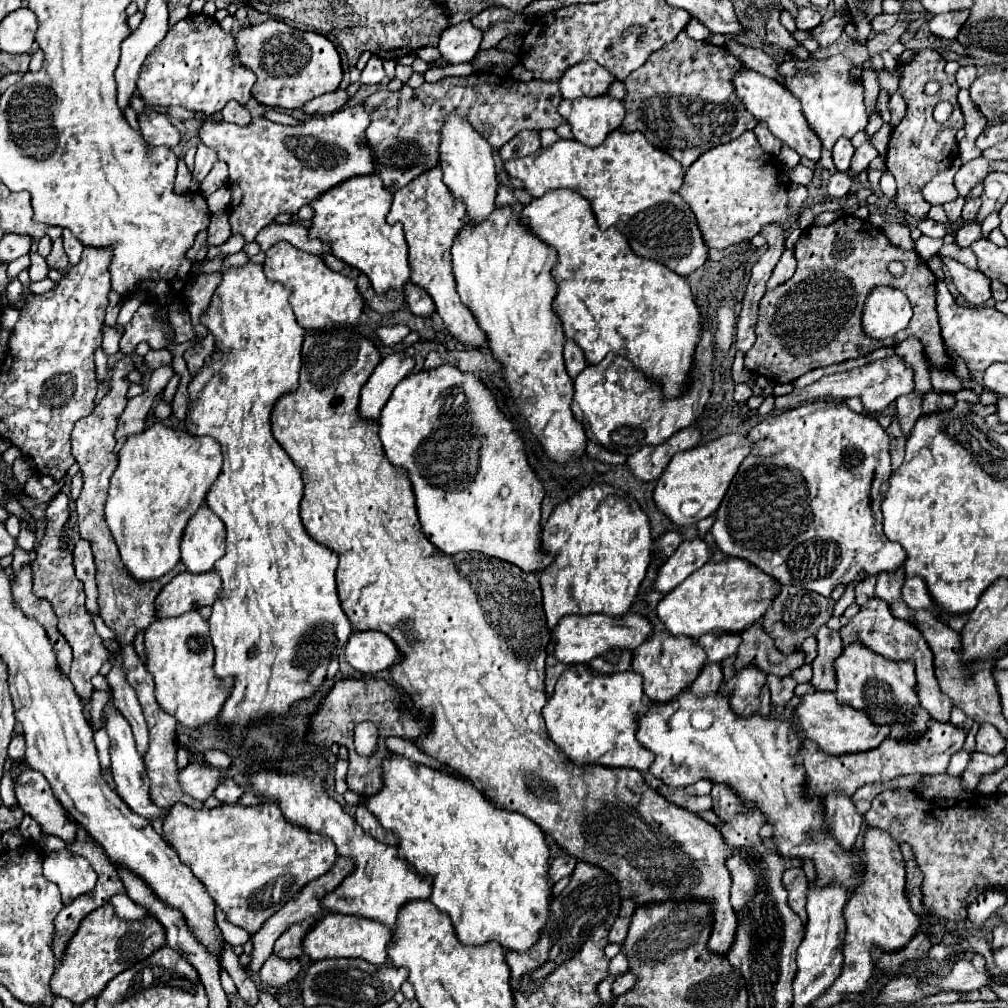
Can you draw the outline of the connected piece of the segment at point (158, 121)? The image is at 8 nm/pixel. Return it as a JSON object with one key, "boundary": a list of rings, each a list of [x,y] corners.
{"boundary":[[[144,108],[144,112],[138,114],[140,132],[150,146],[168,146],[174,148],[180,142],[180,132],[170,124],[170,120],[156,110]]]}

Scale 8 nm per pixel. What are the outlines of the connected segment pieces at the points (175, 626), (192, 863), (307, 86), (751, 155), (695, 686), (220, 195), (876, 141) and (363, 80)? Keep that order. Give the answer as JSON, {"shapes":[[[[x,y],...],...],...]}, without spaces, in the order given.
{"shapes":[[[[196,610],[186,612],[178,618],[158,618],[156,622],[152,622],[146,628],[144,638],[146,638],[144,644],[146,644],[146,654],[148,654],[146,668],[150,670],[150,674],[156,680],[156,700],[158,700],[158,704],[168,714],[176,716],[178,724],[182,724],[182,726],[198,728],[200,724],[210,722],[222,710],[222,704],[230,696],[232,682],[218,680],[216,674],[214,674],[214,646],[212,646],[212,640],[210,640],[208,620],[204,620]]],[[[272,800],[256,806],[220,804],[200,810],[176,804],[166,814],[164,834],[180,860],[190,866],[212,900],[224,910],[226,918],[252,934],[302,886],[332,870],[338,858],[336,846],[328,836],[290,824],[278,802]]],[[[266,20],[240,28],[234,38],[234,60],[258,76],[252,96],[268,108],[300,108],[306,100],[338,90],[342,82],[340,54],[336,46],[318,32],[302,32],[280,20]]],[[[746,132],[736,142],[728,142],[718,148],[712,148],[710,152],[704,152],[688,168],[680,192],[682,192],[682,198],[694,210],[708,248],[728,248],[734,242],[750,242],[756,234],[760,234],[764,226],[774,222],[782,224],[784,229],[791,228],[792,224],[798,220],[798,214],[790,212],[788,208],[788,190],[780,188],[778,172],[780,168],[776,158],[774,156],[768,158],[768,154],[760,148],[758,140],[754,138],[754,132]]],[[[706,662],[690,688],[694,694],[712,694],[712,692],[718,692],[720,682],[722,682],[720,664],[718,662]]],[[[224,188],[222,192],[214,192],[210,194],[206,200],[208,200],[208,208],[210,212],[220,212],[220,210],[226,210],[228,204],[230,204],[230,188]]],[[[882,126],[882,128],[874,134],[872,144],[874,144],[874,148],[876,148],[880,154],[886,154],[888,142],[890,142],[890,134],[892,134],[892,126]]],[[[373,55],[363,69],[360,80],[354,82],[354,84],[350,84],[350,86],[348,86],[346,90],[348,90],[350,98],[354,98],[354,94],[356,94],[356,92],[362,85],[378,84],[385,76],[386,74],[383,68],[383,60],[381,58],[378,58],[378,56],[376,55]]]]}

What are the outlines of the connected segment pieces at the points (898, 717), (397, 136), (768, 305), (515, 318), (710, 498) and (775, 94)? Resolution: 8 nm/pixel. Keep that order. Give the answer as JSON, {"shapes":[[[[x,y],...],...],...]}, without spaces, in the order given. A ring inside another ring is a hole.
{"shapes":[[[[850,644],[836,658],[834,670],[836,670],[836,682],[838,682],[838,688],[836,688],[838,702],[850,704],[852,708],[862,708],[878,726],[890,724],[892,728],[890,738],[914,740],[922,732],[926,732],[930,716],[920,708],[920,702],[916,696],[916,674],[914,674],[912,660],[894,662],[894,660],[882,658],[880,654],[872,652],[864,644]]],[[[494,72],[448,76],[434,84],[422,84],[420,88],[404,86],[398,92],[380,90],[364,102],[364,108],[372,118],[366,138],[374,148],[374,174],[380,176],[390,192],[396,192],[422,172],[438,166],[442,118],[450,112],[458,112],[462,118],[470,120],[490,146],[498,150],[522,130],[544,130],[564,124],[566,120],[558,114],[560,102],[562,94],[556,82],[536,78],[530,82],[518,82],[510,76],[496,76]]],[[[846,214],[828,226],[812,224],[810,228],[806,228],[794,246],[794,254],[798,260],[798,268],[796,268],[794,276],[786,284],[768,290],[766,296],[762,298],[760,318],[758,318],[758,328],[756,328],[758,338],[756,338],[754,346],[746,352],[746,358],[744,358],[744,366],[750,372],[766,376],[768,380],[794,382],[798,376],[802,376],[814,368],[838,364],[838,362],[858,358],[858,356],[866,356],[868,352],[882,348],[882,346],[896,346],[908,336],[918,336],[922,340],[924,352],[934,366],[952,368],[952,360],[948,358],[948,354],[944,350],[944,340],[940,336],[940,326],[938,326],[936,294],[934,294],[936,276],[932,274],[928,264],[914,250],[902,250],[902,248],[890,244],[886,234],[880,228],[876,228],[872,222]],[[894,260],[904,264],[902,276],[892,276],[888,272],[888,264]],[[874,286],[892,286],[892,288],[902,290],[908,296],[912,310],[914,310],[914,316],[912,316],[908,328],[904,328],[902,332],[898,332],[886,340],[874,340],[862,332],[864,302]]],[[[496,206],[484,222],[468,220],[462,226],[462,230],[454,238],[452,264],[460,300],[472,310],[472,314],[478,318],[480,328],[486,332],[490,352],[504,366],[504,380],[514,396],[520,414],[530,422],[532,434],[540,440],[552,460],[566,464],[574,458],[580,458],[586,452],[586,434],[584,426],[572,416],[570,410],[574,388],[562,358],[566,336],[562,332],[562,320],[552,308],[552,302],[558,294],[558,284],[552,278],[552,270],[556,266],[556,250],[540,240],[530,228],[526,228],[512,206]]],[[[728,434],[720,436],[712,442],[700,444],[692,450],[678,452],[666,466],[656,490],[654,490],[654,502],[656,506],[678,526],[686,528],[690,524],[696,524],[698,520],[714,514],[736,474],[742,460],[750,454],[752,444],[748,442],[746,434]]],[[[742,70],[738,72],[738,76],[734,78],[734,86],[738,92],[738,98],[746,104],[746,110],[754,116],[758,116],[758,120],[784,144],[788,144],[792,150],[796,150],[800,156],[806,156],[812,162],[820,160],[820,150],[822,150],[822,142],[818,140],[818,136],[810,130],[810,126],[806,124],[806,118],[802,114],[800,108],[800,100],[796,96],[792,96],[790,90],[786,90],[784,86],[780,86],[776,80],[770,80],[754,70]]]]}

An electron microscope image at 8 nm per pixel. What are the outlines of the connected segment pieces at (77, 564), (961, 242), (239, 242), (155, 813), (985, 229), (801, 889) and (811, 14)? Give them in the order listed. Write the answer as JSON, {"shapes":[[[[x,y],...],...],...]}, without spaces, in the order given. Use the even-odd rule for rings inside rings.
{"shapes":[[[[78,540],[74,550],[74,568],[76,568],[76,578],[84,584],[84,592],[86,592],[86,610],[88,614],[96,616],[100,614],[98,608],[98,586],[96,586],[96,566],[94,566],[94,556],[90,550],[90,544],[86,544],[86,540]]],[[[966,224],[956,234],[956,244],[960,248],[968,248],[974,240],[980,238],[980,224]]],[[[232,234],[226,240],[226,244],[222,244],[222,246],[210,246],[208,248],[208,256],[206,256],[205,260],[212,260],[218,254],[234,254],[234,252],[240,252],[244,248],[244,244],[246,244],[246,240],[242,238],[242,234]]],[[[108,706],[106,708],[106,716],[108,716],[108,722],[106,722],[106,732],[110,736],[110,756],[112,756],[112,776],[114,776],[114,782],[116,782],[116,792],[118,796],[122,796],[122,800],[136,812],[140,814],[142,818],[146,818],[148,822],[156,820],[156,818],[164,818],[164,812],[150,800],[150,794],[148,794],[148,774],[146,774],[146,766],[144,766],[144,760],[138,756],[136,752],[136,744],[134,744],[134,738],[132,738],[132,728],[128,724],[128,720],[114,708],[114,706]]],[[[992,212],[989,214],[984,222],[981,224],[982,227],[982,238],[988,238],[989,233],[994,229],[999,227],[1000,218],[999,212]]],[[[790,868],[784,872],[782,878],[788,890],[788,904],[790,908],[806,922],[806,876],[802,868]]],[[[800,8],[796,14],[796,28],[800,30],[812,30],[820,24],[820,14],[812,8]]]]}

